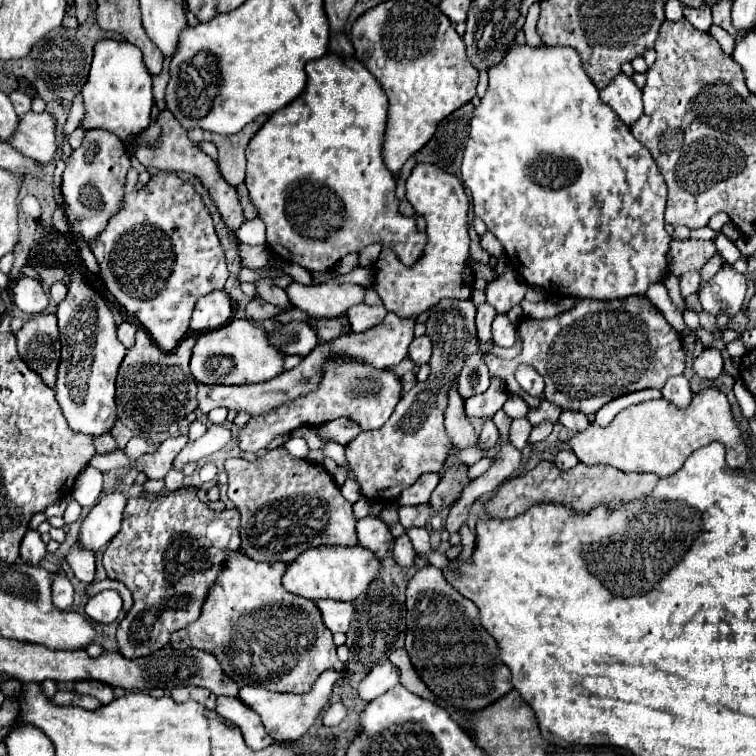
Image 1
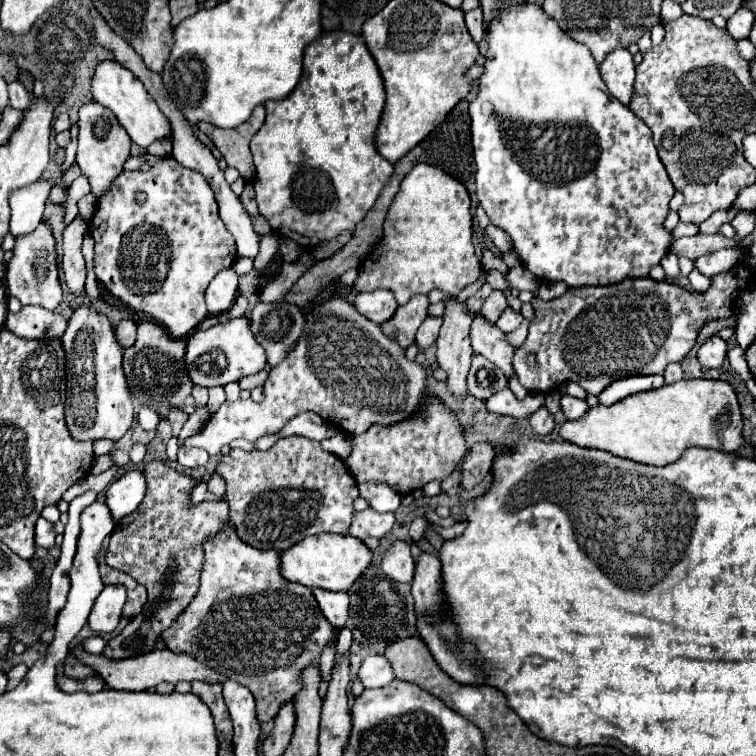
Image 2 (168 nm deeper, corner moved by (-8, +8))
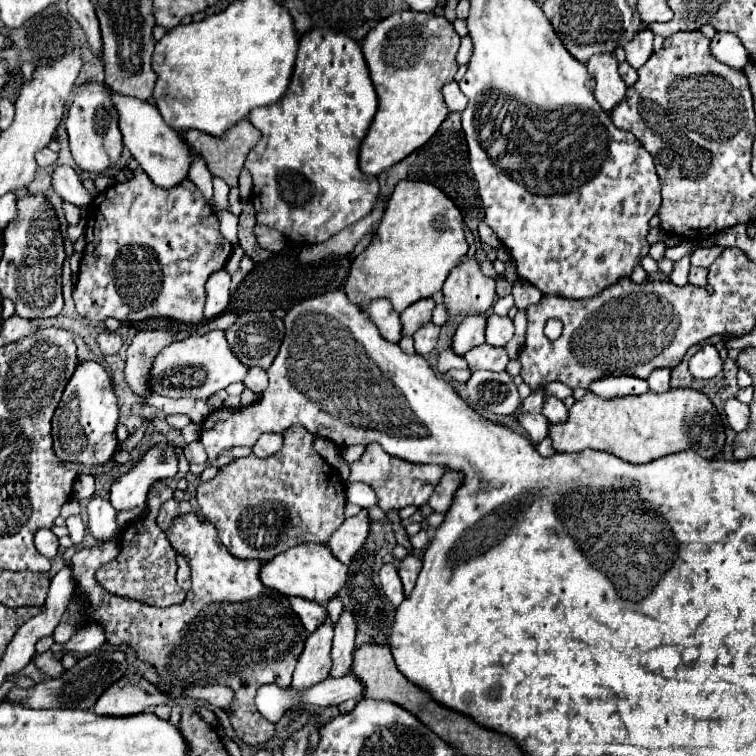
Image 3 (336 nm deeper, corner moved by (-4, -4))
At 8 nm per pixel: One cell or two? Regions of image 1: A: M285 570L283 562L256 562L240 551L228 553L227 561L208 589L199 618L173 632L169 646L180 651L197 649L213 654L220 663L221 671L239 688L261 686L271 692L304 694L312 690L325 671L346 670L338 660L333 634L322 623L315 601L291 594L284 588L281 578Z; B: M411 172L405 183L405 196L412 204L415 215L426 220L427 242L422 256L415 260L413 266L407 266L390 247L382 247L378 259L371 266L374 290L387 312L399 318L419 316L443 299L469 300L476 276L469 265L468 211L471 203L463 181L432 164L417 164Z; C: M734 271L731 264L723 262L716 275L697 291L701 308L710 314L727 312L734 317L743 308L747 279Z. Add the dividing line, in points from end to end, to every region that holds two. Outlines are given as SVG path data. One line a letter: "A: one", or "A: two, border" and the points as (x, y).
A: one
B: one
C: one

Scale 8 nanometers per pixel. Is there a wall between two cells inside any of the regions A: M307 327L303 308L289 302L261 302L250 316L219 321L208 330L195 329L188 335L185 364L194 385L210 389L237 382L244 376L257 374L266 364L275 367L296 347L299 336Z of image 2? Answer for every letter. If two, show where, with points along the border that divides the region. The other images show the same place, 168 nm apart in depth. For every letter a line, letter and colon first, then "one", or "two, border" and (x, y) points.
A: two, border (249, 317), (248, 322), (251, 332), (255, 340), (265, 351), (267, 362)

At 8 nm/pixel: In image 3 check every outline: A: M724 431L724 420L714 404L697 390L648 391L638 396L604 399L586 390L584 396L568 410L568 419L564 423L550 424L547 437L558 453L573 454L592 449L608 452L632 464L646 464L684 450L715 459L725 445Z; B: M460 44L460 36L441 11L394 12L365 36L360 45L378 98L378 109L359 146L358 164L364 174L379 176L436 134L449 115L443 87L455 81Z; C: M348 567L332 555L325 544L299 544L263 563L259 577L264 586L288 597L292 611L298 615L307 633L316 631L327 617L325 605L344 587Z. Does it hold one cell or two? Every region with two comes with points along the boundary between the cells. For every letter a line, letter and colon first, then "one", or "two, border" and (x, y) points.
A: one
B: one
C: two, border (288, 597), (297, 595), (305, 599), (318, 601), (324, 605)

